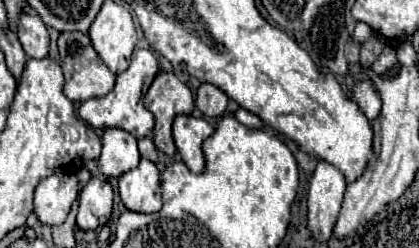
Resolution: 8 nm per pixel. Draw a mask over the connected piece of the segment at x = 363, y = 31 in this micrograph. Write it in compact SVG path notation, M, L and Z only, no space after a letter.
M359 22L357 23L354 31L351 33L349 40L355 41L361 46L370 38L371 34L372 31L369 26L365 23Z

